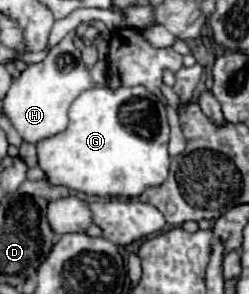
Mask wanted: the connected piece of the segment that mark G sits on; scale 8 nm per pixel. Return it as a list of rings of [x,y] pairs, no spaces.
[[[93,87],[83,91],[69,107],[69,127],[37,143],[39,167],[51,183],[65,185],[91,197],[139,197],[147,187],[161,185],[169,173],[169,123],[165,107],[145,87]]]

